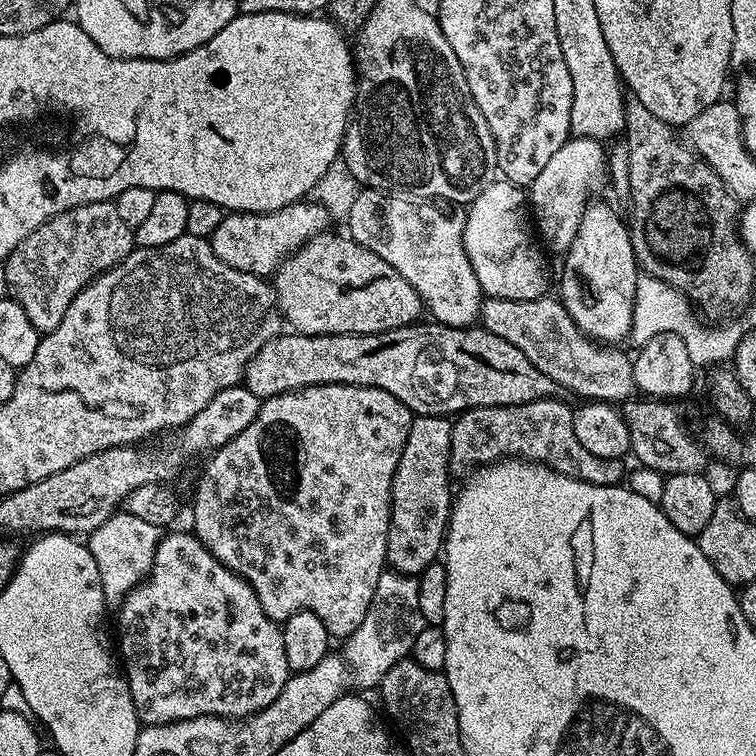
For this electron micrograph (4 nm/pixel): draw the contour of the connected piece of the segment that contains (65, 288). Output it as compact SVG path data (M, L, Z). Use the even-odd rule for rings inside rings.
M111 200L74 206L38 226L3 261L4 280L12 291L9 292L11 299L26 310L26 318L34 322L41 334L53 332L58 322L66 318L70 302L78 298L80 291L132 253L133 225L124 221L116 206Z

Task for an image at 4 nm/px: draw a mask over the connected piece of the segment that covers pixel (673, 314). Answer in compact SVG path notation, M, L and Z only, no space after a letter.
M641 274L638 278L638 286L633 306L633 324L630 335L630 343L633 349L639 350L650 338L654 338L663 332L674 334L686 342L686 351L690 354L690 362L695 364L697 369L704 370L717 362L728 362L736 355L736 347L740 341L740 336L732 322L716 322L713 328L704 328L704 324L699 320L697 309L691 300L674 286L662 282L658 278Z

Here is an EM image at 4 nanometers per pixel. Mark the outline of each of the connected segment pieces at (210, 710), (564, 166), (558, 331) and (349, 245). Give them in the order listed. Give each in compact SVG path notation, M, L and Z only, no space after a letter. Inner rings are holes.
M188 530L171 532L169 531L161 539L160 549L156 552L152 563L152 571L148 573L144 583L139 588L132 589L118 608L120 611L118 656L122 661L124 675L128 677L130 698L134 698L136 717L140 719L141 725L147 726L173 724L179 720L193 720L199 716L222 716L225 720L238 720L246 716L253 716L254 713L270 706L270 702L274 702L278 694L282 694L282 686L286 686L290 675L286 662L286 649L282 646L281 625L269 618L266 610L262 610L262 602L258 602L258 594L254 594L250 585L241 576L231 572L225 564L218 562L218 558L214 558L214 554L206 550L206 546L197 536Z
M585 136L569 138L550 158L549 164L534 178L530 186L530 216L534 221L535 231L549 253L567 253L574 242L574 234L578 234L578 226L582 226L582 216L586 214L589 204L594 199L596 187L606 180L606 148L599 140L591 140Z
M545 294L537 300L511 300L487 297L480 306L479 323L490 334L506 338L506 342L518 346L546 378L554 378L561 389L574 392L585 401L604 400L619 405L633 399L638 389L632 369L633 357L627 356L620 346L609 346L593 340L575 324L574 318L565 310L559 299Z
M329 230L321 236L310 238L276 269L274 291L283 323L287 327L289 324L293 333L302 336L365 336L417 323L425 311L418 290L414 290L414 286L410 286L410 282L406 282L406 278L402 278L402 274L390 266L390 262L378 258L374 250L354 242L347 234L335 236L334 232Z

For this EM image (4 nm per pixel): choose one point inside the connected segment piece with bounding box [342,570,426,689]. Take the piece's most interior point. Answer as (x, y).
(387, 635)

